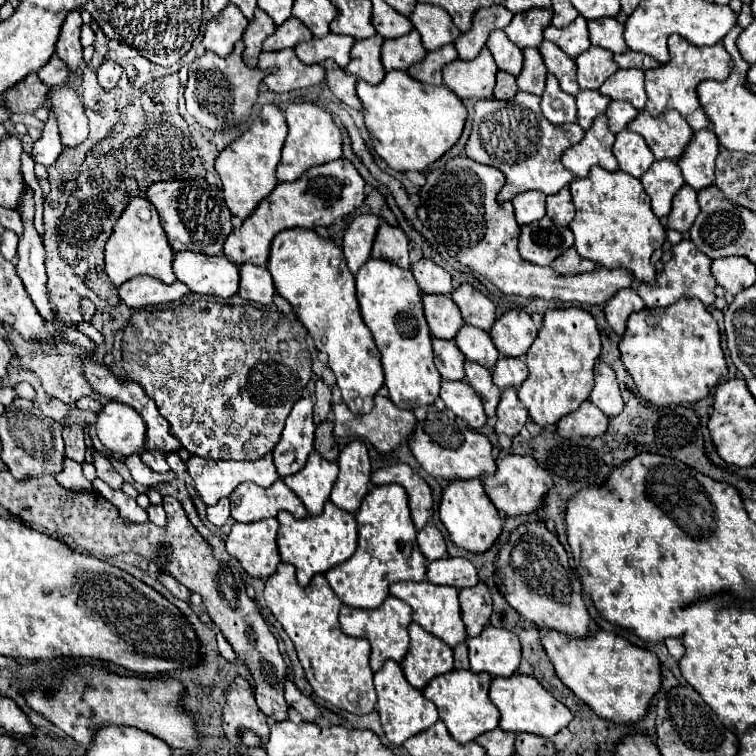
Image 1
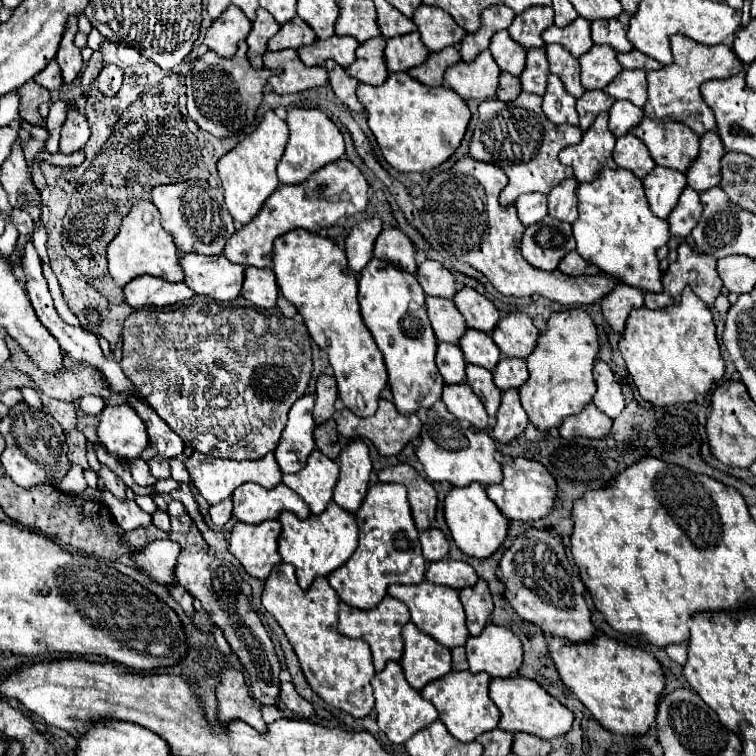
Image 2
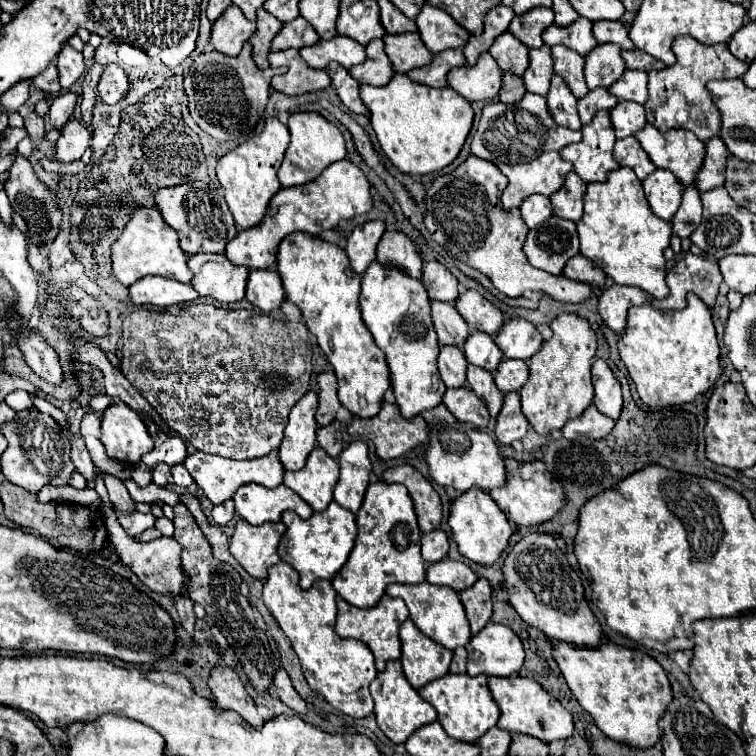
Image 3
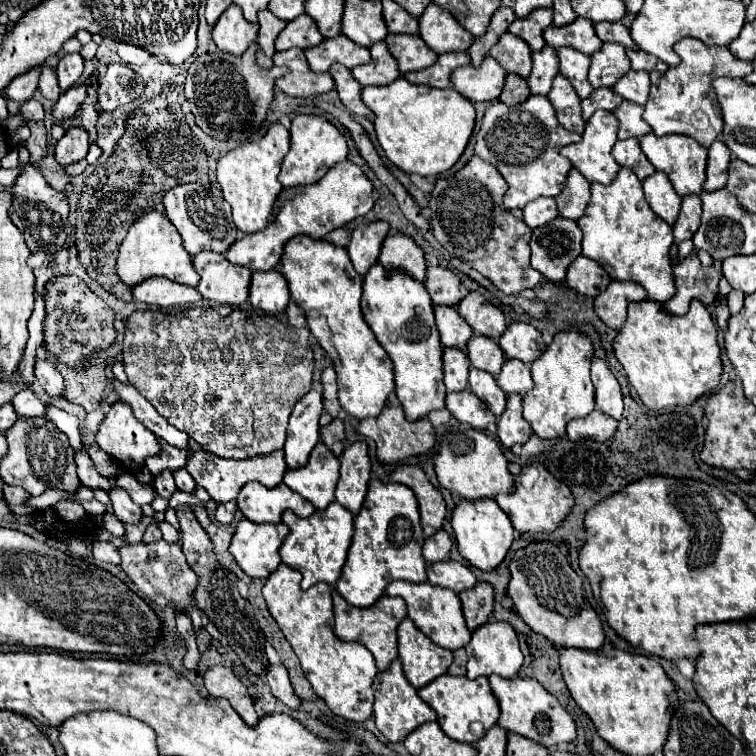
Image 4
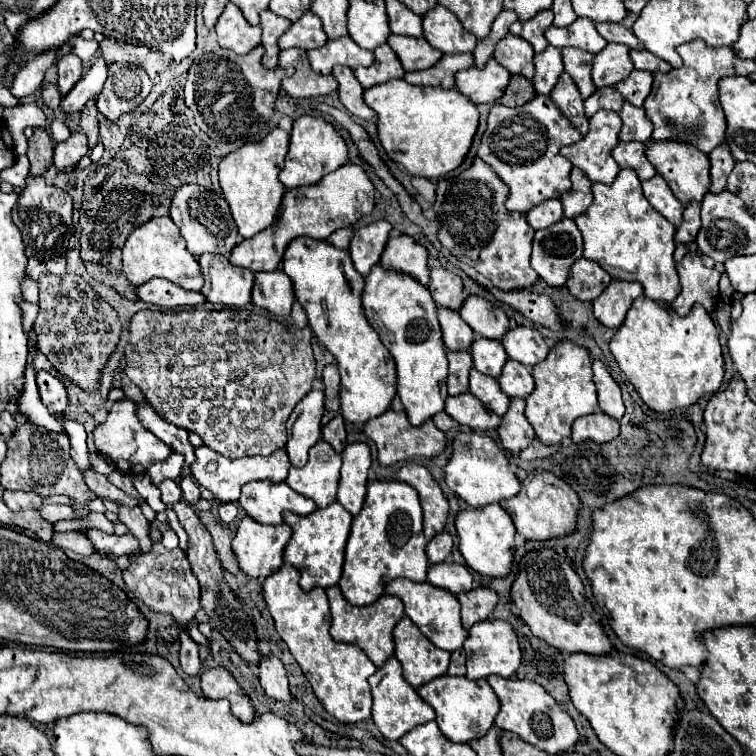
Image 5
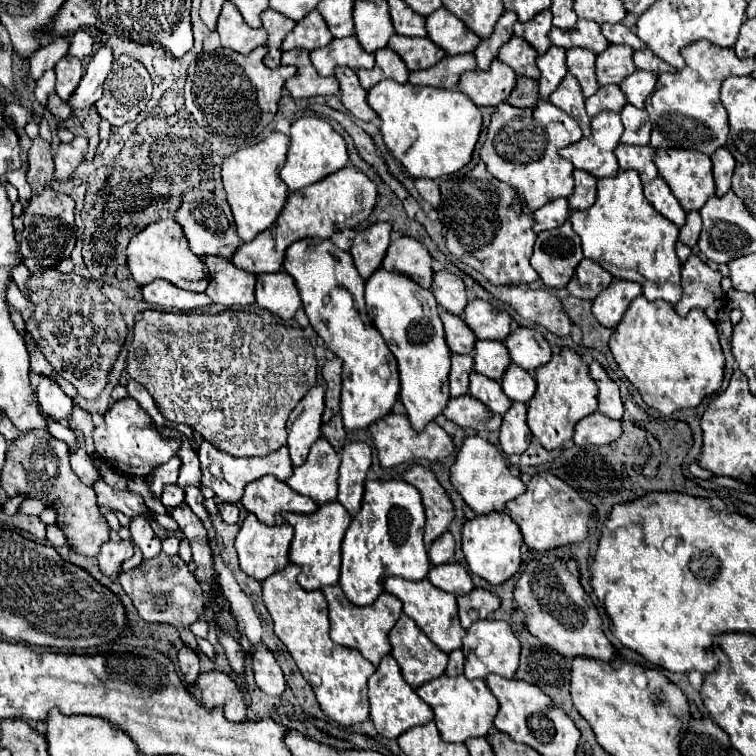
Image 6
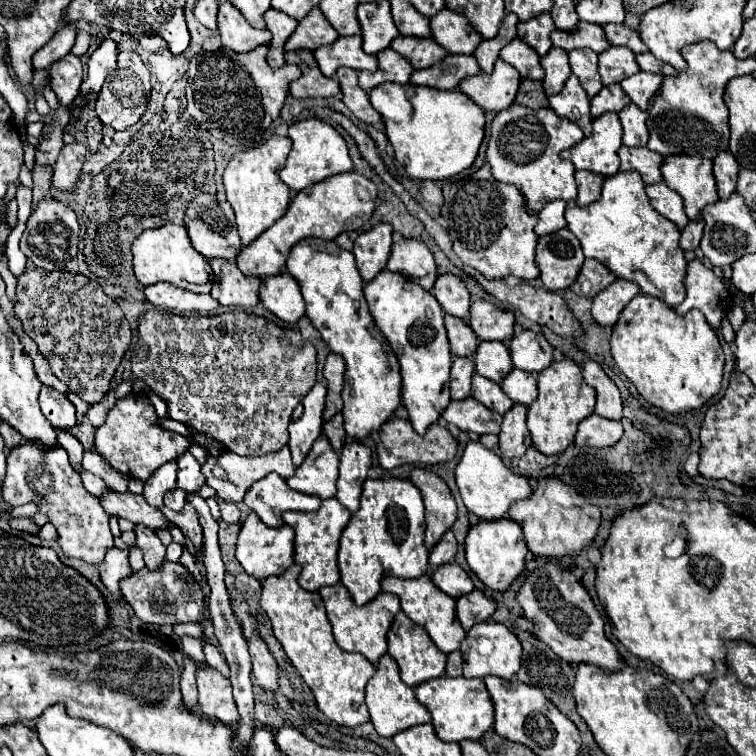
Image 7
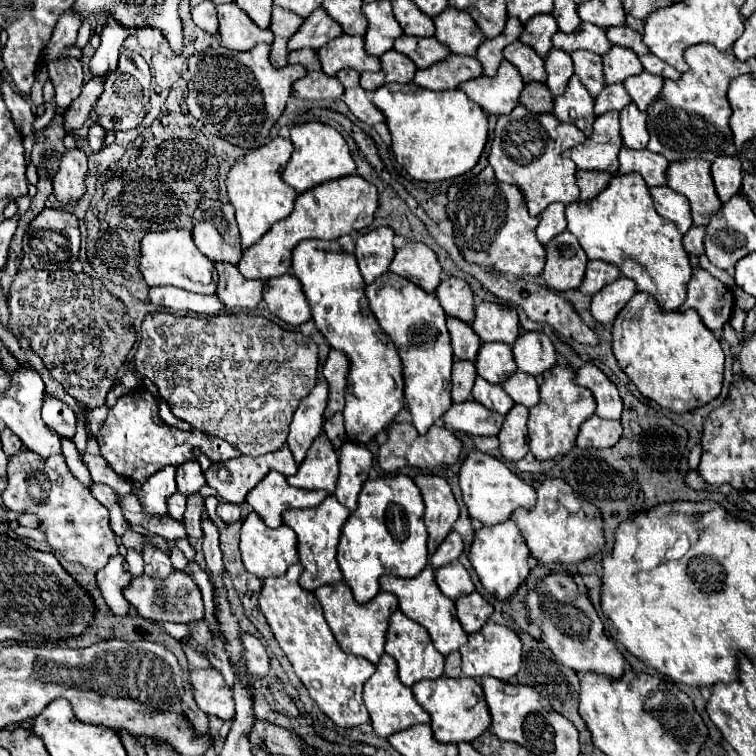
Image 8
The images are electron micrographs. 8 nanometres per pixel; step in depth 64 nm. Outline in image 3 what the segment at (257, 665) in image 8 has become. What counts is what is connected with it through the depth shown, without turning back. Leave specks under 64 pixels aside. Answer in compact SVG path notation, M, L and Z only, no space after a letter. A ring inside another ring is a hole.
M278 670L278 674L274 676L274 688L276 688L276 694L278 698L288 706L292 708L296 714L306 714L308 712L308 704L300 698L300 694L294 690L286 670Z

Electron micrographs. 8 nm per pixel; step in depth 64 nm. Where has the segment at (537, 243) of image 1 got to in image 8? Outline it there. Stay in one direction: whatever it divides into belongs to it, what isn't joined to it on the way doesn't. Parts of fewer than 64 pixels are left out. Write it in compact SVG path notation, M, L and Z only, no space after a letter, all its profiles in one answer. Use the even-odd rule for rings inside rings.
M564 230L562 234L554 236L548 244L544 244L546 250L546 266L544 266L544 282L550 290L570 290L578 288L584 270L586 270L586 254L578 240Z

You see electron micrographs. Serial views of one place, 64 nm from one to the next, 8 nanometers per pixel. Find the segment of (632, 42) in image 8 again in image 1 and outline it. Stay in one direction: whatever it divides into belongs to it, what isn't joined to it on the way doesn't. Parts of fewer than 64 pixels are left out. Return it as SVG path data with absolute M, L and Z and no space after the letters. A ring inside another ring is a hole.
M616 18L588 20L588 32L590 32L590 42L594 46L602 46L614 54L622 54L626 50L626 44L622 38L624 26Z

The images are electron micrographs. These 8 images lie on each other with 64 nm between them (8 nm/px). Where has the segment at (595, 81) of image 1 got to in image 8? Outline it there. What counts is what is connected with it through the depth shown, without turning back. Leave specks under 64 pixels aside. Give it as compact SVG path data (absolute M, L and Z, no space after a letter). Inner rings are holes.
M612 46L610 52L602 56L604 62L604 80L606 84L624 82L632 74L640 74L644 68L638 60L638 56L622 46Z

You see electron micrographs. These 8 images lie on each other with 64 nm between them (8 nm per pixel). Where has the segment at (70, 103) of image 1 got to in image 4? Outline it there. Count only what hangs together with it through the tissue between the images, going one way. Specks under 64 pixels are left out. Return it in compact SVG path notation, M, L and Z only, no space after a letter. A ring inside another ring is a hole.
M70 126L66 130L66 134L54 144L54 152L56 152L56 162L60 166L68 166L74 164L78 160L82 160L88 152L88 132L82 126Z

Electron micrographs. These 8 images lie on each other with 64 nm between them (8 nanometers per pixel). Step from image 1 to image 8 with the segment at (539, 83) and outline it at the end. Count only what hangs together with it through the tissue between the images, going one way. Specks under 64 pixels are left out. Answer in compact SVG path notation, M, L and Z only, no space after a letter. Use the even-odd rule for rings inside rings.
M552 48L552 52L544 60L544 66L546 66L546 74L548 74L548 80L546 80L548 90L552 92L552 96L560 96L566 90L570 76L574 74L570 54L564 50Z

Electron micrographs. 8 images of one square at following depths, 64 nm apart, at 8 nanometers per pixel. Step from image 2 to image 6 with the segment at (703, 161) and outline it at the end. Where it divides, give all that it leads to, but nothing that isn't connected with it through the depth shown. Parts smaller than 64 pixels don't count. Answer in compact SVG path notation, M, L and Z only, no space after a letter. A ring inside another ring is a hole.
M718 148L710 158L714 164L716 196L724 196L730 190L730 178L732 178L732 172L736 168L736 160L726 148Z

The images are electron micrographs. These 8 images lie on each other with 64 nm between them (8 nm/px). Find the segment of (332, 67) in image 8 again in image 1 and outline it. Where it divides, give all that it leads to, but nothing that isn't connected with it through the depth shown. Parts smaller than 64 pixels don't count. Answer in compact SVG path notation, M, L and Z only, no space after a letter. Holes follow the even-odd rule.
M328 34L324 38L312 38L308 42L296 44L294 52L304 64L320 64L326 58L336 60L340 68L344 68L350 60L350 46L354 44L356 38L344 36L344 34Z

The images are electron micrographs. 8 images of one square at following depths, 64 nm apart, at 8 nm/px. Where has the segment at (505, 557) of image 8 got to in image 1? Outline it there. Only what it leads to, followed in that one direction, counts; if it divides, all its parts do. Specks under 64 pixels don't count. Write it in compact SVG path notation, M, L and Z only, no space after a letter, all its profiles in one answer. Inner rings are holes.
M452 480L442 488L440 520L446 526L450 540L470 552L486 552L502 530L502 516L488 500L480 480Z

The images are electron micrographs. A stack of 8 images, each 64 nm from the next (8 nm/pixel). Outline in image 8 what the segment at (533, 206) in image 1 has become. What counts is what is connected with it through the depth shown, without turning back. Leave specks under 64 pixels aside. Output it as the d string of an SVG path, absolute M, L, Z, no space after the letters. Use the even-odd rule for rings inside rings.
M550 204L540 214L540 224L536 228L536 236L542 244L546 244L550 238L566 230L566 218L564 218L564 204Z

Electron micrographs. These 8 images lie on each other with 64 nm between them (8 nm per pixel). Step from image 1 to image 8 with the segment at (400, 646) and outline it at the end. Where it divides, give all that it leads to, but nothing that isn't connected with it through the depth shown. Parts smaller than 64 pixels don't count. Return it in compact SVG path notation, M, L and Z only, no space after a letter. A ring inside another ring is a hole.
M344 582L320 586L314 594L316 594L316 598L320 600L320 604L324 608L326 622L328 622L330 630L334 632L334 638L340 644L340 648L346 654L356 654L356 656L362 656L362 658L370 660L372 664L376 664L380 660L380 656L384 654L386 628L388 628L390 616L398 610L396 596L388 594L388 592L378 592L376 598L372 598L370 602L356 604L350 588Z

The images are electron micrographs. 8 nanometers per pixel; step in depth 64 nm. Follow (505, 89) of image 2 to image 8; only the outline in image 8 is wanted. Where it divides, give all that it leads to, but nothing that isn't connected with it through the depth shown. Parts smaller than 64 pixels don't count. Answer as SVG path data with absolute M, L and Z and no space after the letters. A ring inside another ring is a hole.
M528 82L520 94L520 104L530 112L552 112L554 108L552 94L542 82Z

